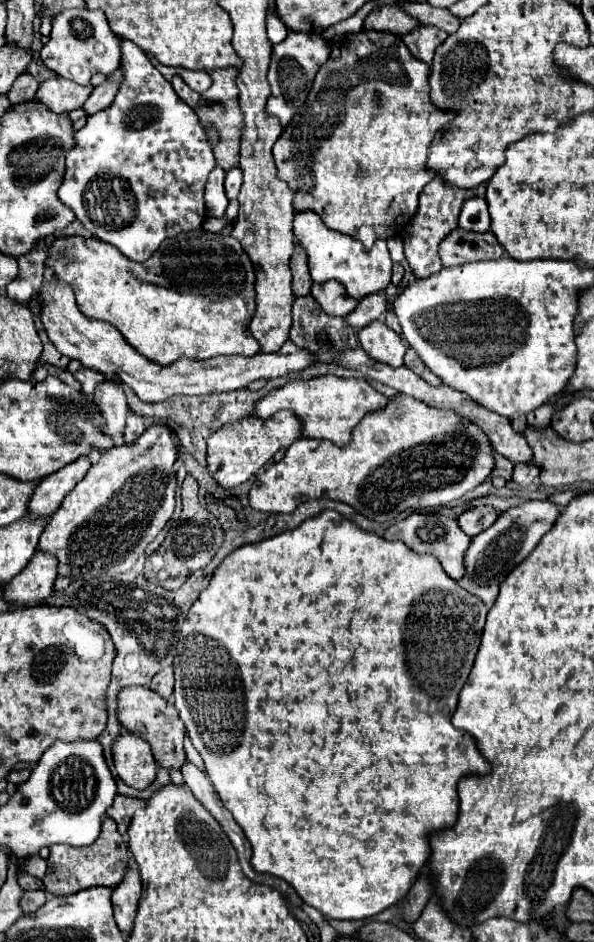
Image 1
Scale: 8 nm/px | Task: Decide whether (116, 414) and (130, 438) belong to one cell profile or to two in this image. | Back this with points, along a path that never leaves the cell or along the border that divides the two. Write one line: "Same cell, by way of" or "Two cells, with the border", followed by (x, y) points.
Two cells, with the border (122, 443), (124, 428), (126, 427), (126, 418), (128, 417), (130, 410)

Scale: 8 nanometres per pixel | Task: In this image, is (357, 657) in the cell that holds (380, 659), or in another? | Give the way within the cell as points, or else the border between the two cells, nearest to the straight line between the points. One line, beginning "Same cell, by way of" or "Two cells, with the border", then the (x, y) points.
Same cell, by way of (368, 660)

